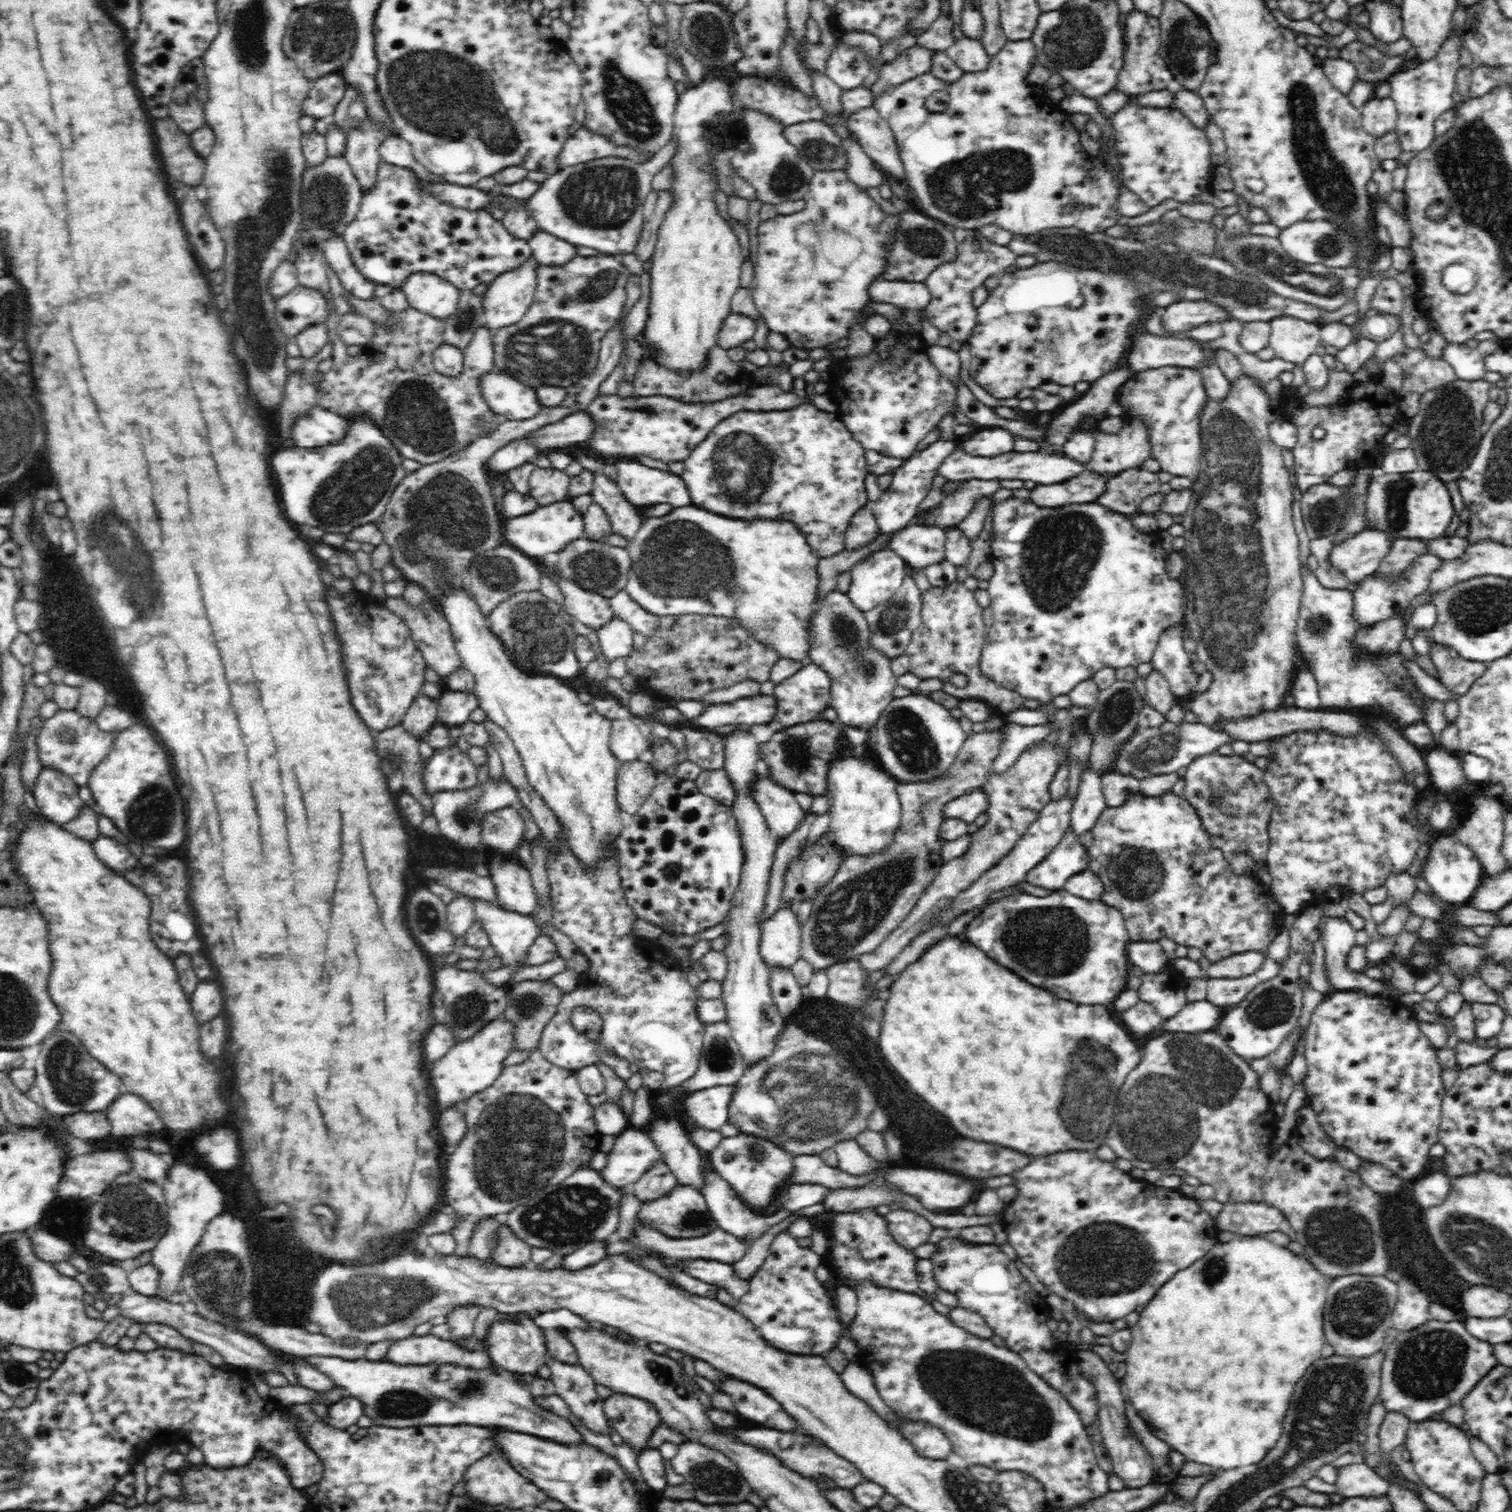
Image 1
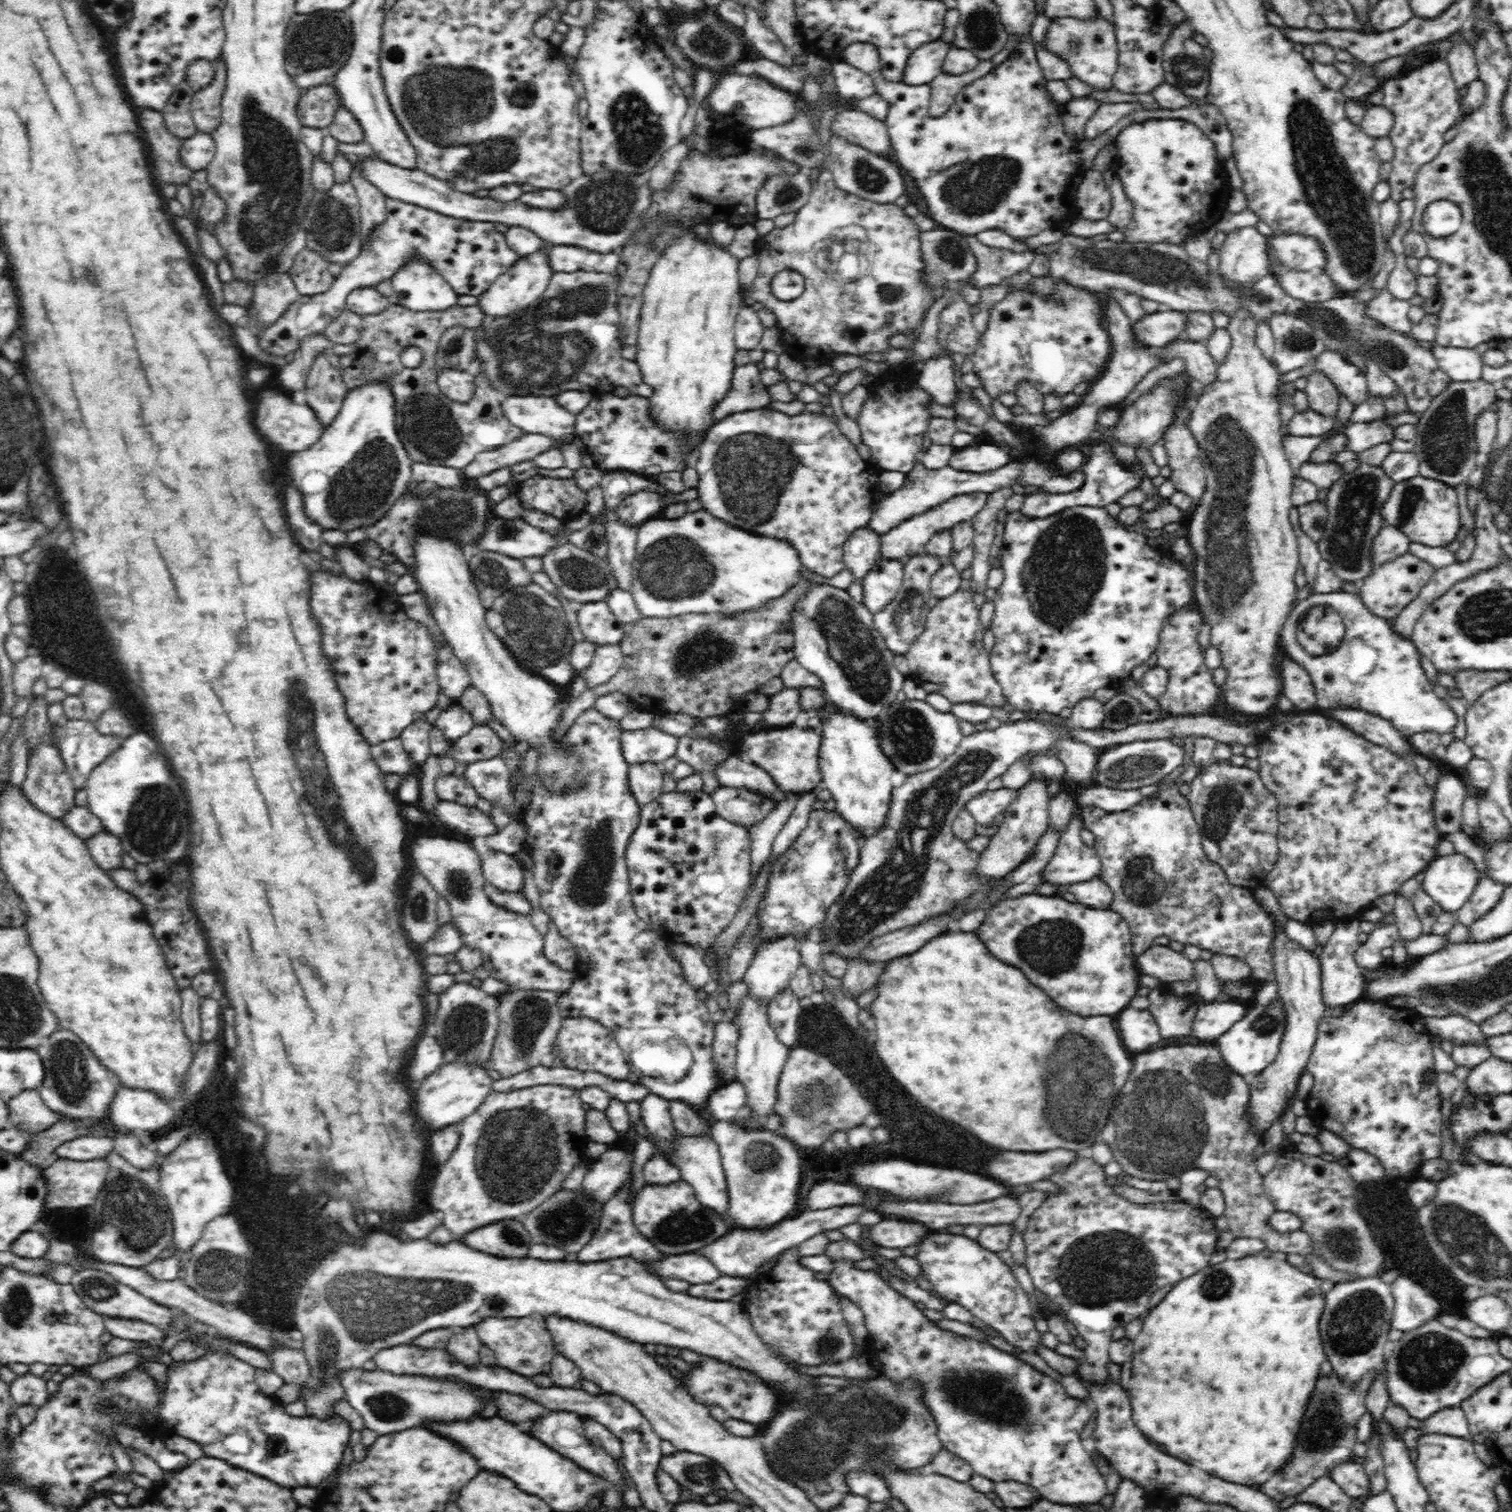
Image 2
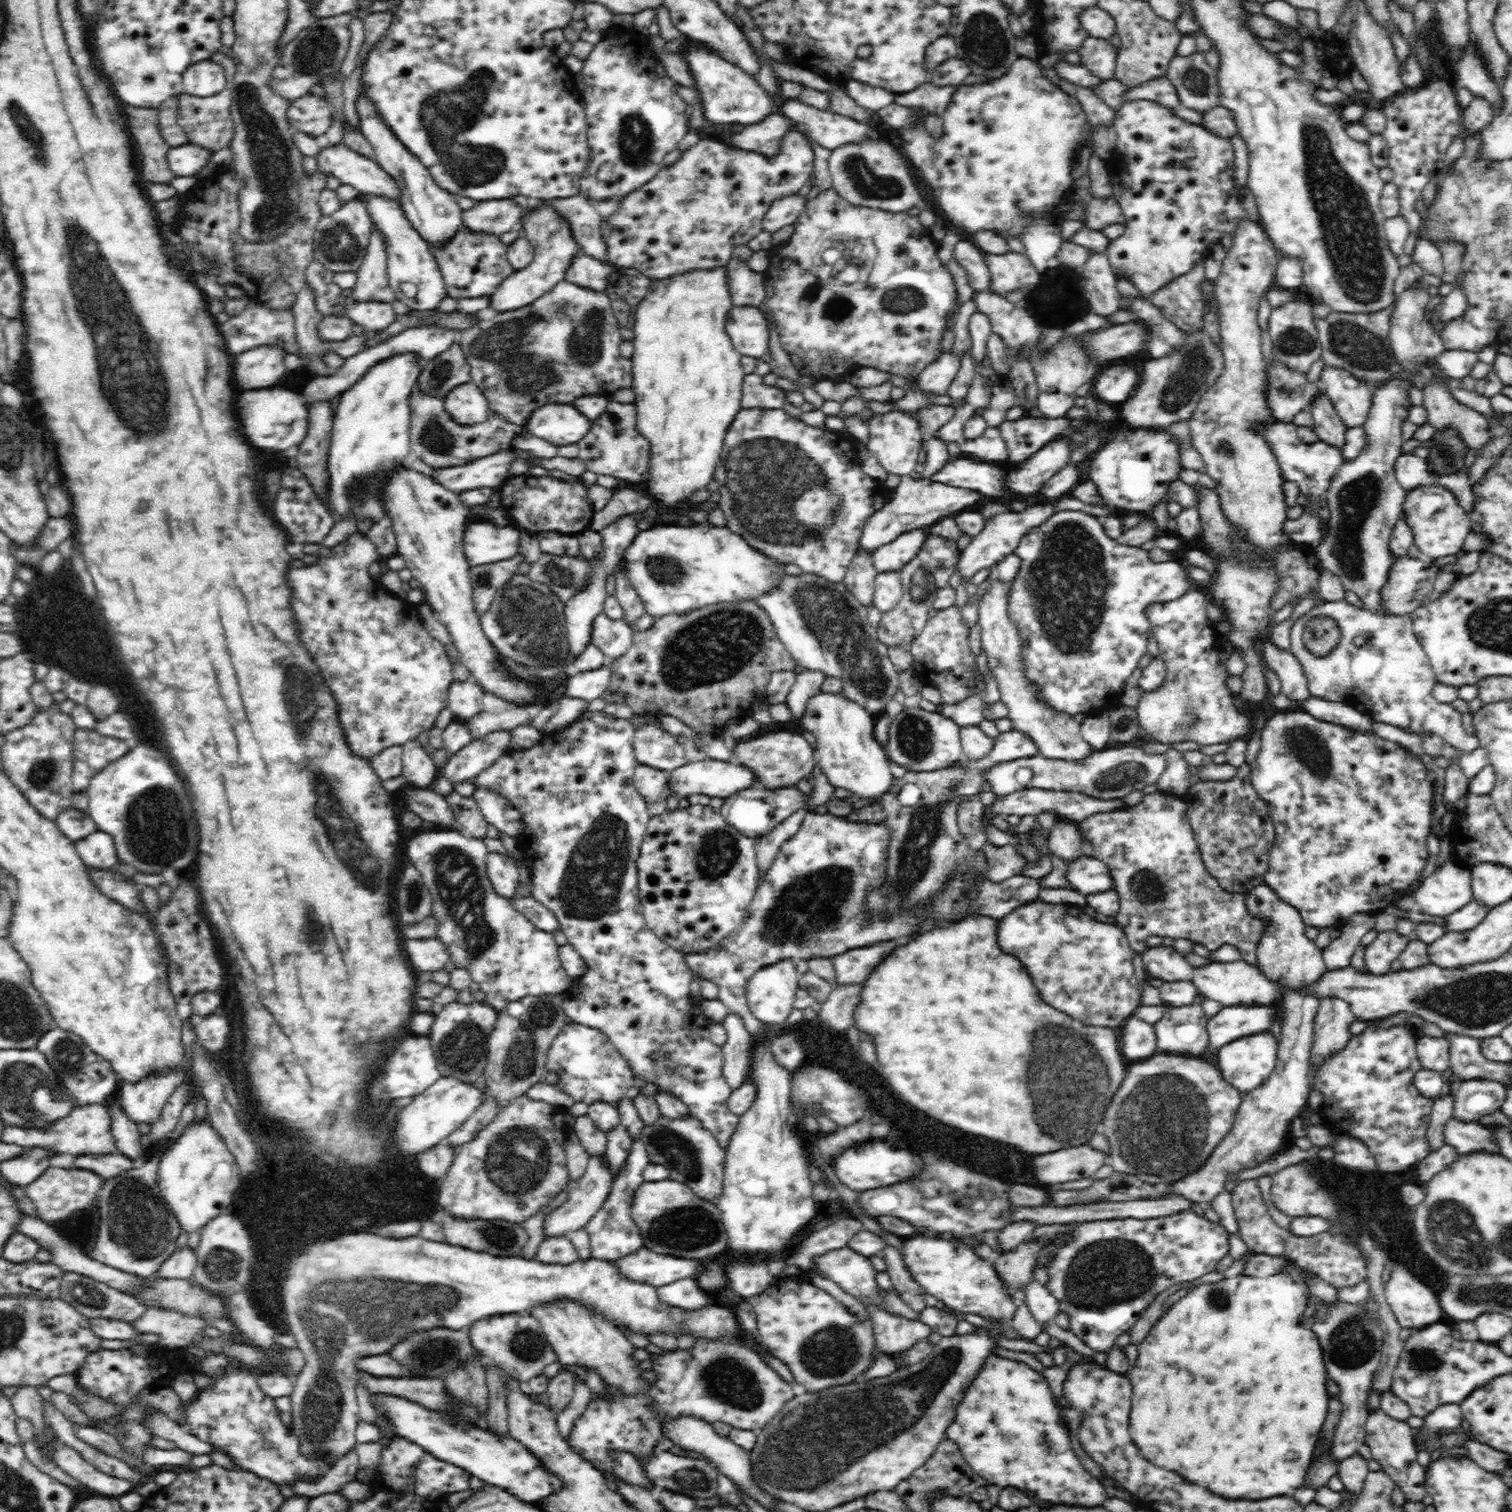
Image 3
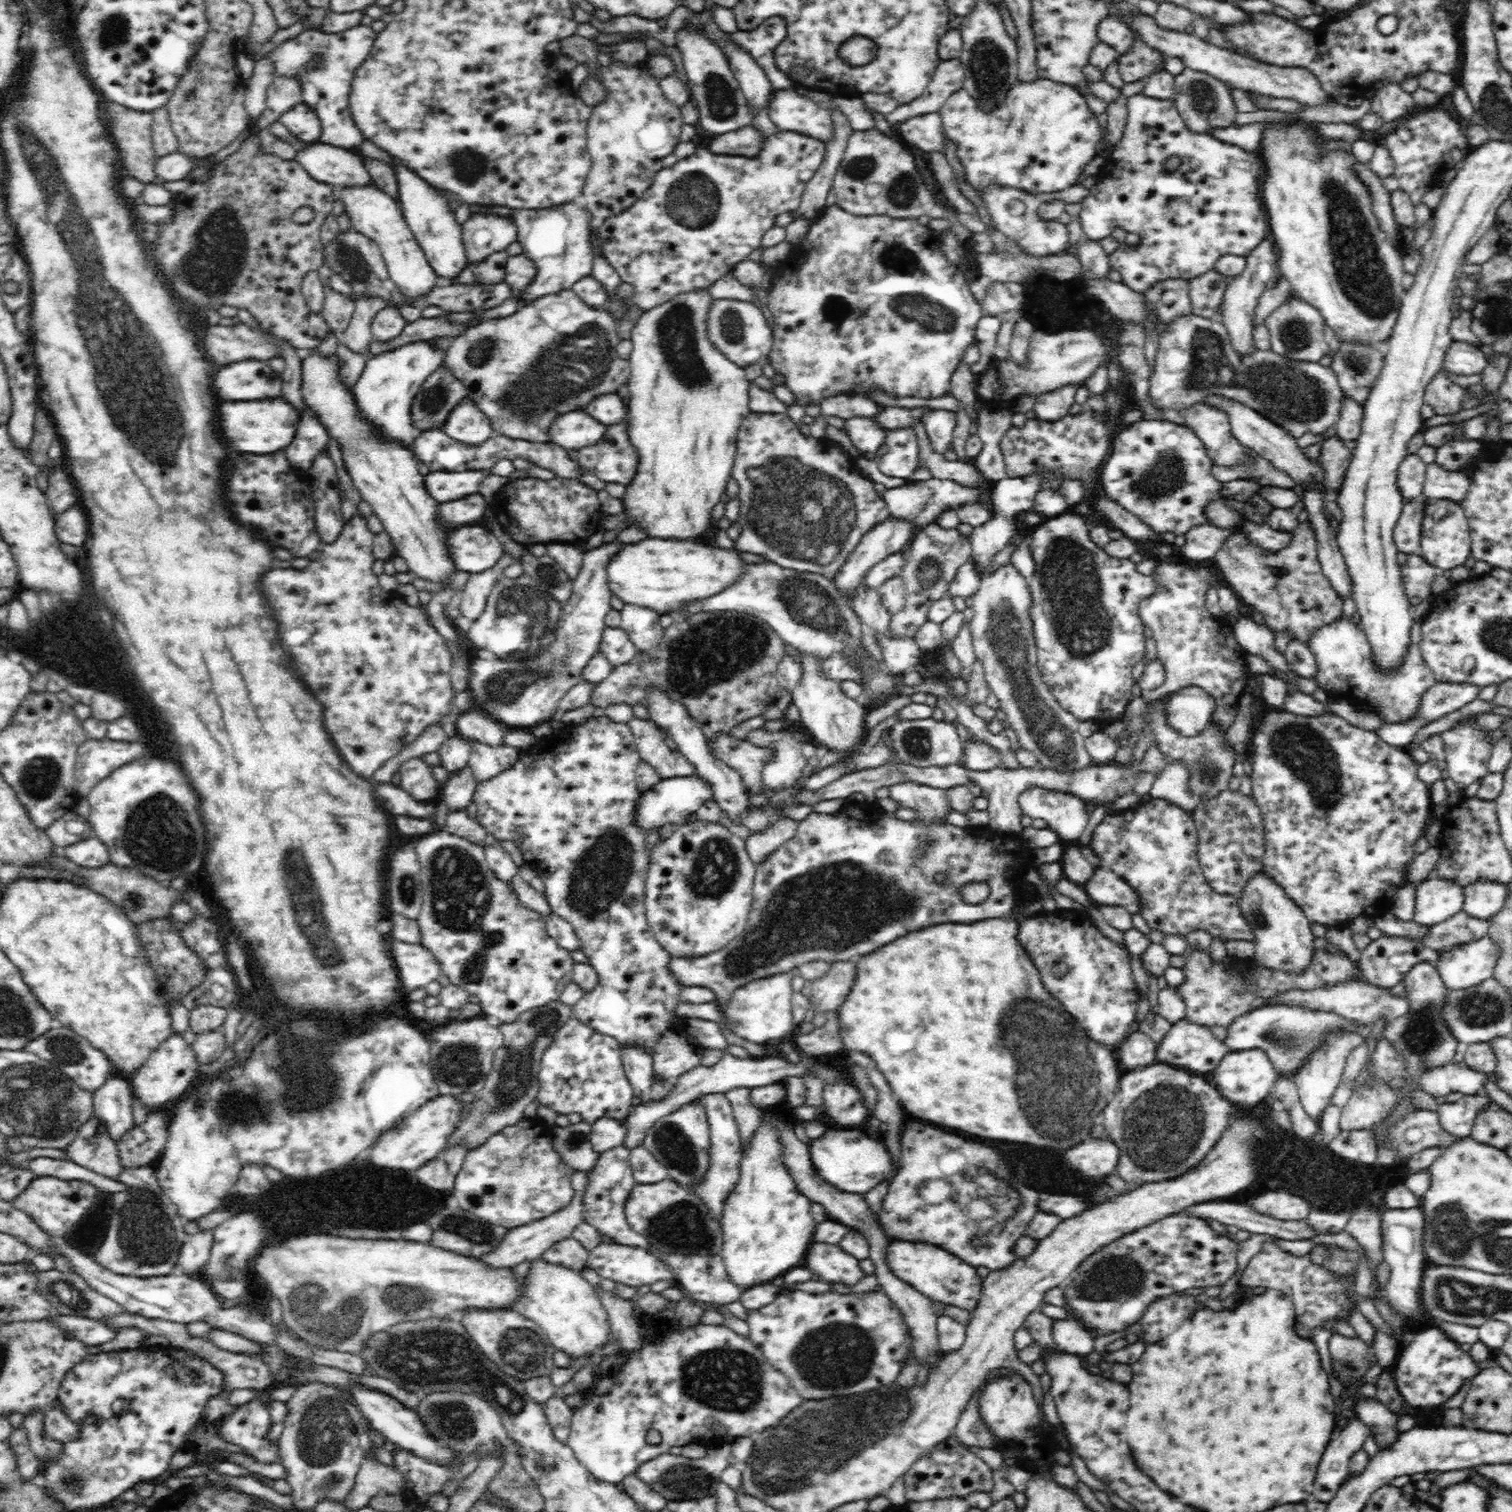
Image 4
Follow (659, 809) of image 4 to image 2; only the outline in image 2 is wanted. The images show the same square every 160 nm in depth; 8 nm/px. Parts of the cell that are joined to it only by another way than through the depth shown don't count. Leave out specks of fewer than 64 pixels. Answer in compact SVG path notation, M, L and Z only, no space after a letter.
M738 755L724 759L715 767L715 777L720 788L747 789L768 795L780 805L784 802L786 792L779 790L773 778L766 770L750 762L744 762Z

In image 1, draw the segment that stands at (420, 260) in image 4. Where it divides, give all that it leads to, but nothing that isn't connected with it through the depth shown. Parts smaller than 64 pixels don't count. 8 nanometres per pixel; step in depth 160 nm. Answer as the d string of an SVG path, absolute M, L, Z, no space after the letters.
M413 273L404 283L401 283L399 289L406 296L409 307L420 313L428 314L430 317L442 319L442 321L456 313L461 296L458 288L455 288L446 279L431 273Z

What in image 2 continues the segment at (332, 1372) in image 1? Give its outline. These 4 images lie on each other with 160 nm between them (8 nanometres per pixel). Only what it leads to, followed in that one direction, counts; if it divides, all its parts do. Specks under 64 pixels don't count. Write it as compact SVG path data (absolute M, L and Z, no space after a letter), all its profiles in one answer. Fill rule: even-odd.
M350 1369L341 1374L345 1398L364 1419L368 1429L378 1436L427 1425L428 1422L468 1421L478 1416L484 1404L472 1391L460 1384L442 1382L424 1375L396 1375L376 1369L374 1372ZM550 1411L548 1416L540 1418L534 1422L533 1436L537 1436L544 1444L552 1447L561 1455L568 1459L572 1459L576 1465L584 1467L602 1478L608 1478L616 1489L626 1492L628 1489L624 1474L618 1468L617 1462L612 1459L611 1455L607 1453L602 1447L596 1446L585 1433L585 1426L583 1425L582 1417L575 1412L566 1411Z

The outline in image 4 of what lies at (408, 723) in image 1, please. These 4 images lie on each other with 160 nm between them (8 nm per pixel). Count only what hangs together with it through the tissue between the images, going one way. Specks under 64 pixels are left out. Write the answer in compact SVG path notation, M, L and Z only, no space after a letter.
M420 758L408 759L401 764L399 787L417 802L436 802L440 797L440 787L432 775L431 768Z

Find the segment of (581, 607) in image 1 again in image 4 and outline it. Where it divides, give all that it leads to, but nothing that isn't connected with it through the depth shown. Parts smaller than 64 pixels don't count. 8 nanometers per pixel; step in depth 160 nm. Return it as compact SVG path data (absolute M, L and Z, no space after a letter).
M605 627L600 651L615 667L628 664L638 653L634 643L621 627Z

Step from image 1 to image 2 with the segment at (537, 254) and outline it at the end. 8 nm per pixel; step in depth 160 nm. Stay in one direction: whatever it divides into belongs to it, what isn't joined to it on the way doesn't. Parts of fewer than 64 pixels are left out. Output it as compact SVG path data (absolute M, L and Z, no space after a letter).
M554 245L549 252L549 265L554 271L594 271L596 274L614 274L619 265L619 252L602 254L579 246Z

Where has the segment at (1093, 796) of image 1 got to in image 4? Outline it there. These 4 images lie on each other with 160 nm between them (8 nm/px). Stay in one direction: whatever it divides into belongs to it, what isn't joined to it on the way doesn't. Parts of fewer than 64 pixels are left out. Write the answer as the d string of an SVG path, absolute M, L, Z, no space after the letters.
M1012 563L999 566L992 574L984 577L980 588L972 596L971 608L974 610L974 615L969 627L975 655L984 667L987 686L998 698L999 708L1006 714L1011 730L1017 733L1022 748L1032 751L1040 766L1044 768L1050 768L1059 774L1082 772L1090 768L1092 762L1085 747L1085 739L1078 732L1080 721L1059 705L1037 667L1033 622L1029 616L1031 606L1032 595L1028 590L1027 578L1023 577Z

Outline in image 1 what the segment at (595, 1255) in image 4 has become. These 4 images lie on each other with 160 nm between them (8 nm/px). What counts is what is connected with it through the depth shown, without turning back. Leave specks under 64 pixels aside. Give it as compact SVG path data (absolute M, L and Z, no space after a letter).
M690 1259L685 1262L685 1272L690 1277L725 1288L732 1299L738 1301L749 1291L749 1283L746 1280L737 1280L734 1276L733 1266L703 1259Z

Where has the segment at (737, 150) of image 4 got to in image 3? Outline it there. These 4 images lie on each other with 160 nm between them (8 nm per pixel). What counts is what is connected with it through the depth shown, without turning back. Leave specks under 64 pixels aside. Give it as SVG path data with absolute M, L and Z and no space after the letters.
M775 111L771 116L764 117L759 123L746 125L740 132L735 132L730 135L728 143L726 144L736 149L773 156L780 152L780 138L783 138L784 134L793 128L794 126L792 126L790 119L786 119L786 117Z

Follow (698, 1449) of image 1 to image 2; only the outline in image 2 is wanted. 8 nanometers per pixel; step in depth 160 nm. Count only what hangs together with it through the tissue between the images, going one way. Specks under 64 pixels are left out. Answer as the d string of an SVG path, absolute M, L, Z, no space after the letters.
M691 1452L663 1454L659 1469L668 1473L682 1488L692 1490L699 1498L707 1494L734 1492L736 1487L718 1462Z

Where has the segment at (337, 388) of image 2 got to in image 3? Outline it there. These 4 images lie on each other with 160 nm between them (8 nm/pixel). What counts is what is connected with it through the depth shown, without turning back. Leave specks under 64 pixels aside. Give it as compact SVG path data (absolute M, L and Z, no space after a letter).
M322 401L312 405L309 410L309 428L304 440L299 444L299 449L296 450L293 460L310 483L314 495L318 497L318 501L328 509L328 513L332 514L331 508L328 505L328 470L327 470L327 452L329 450L330 438L333 430L332 408L329 401Z

